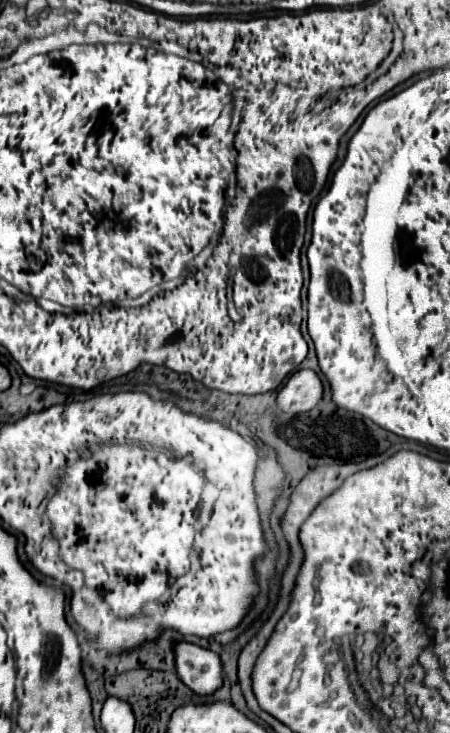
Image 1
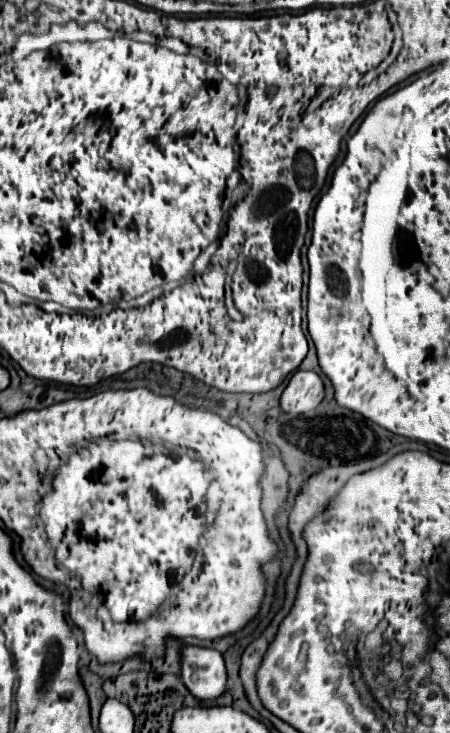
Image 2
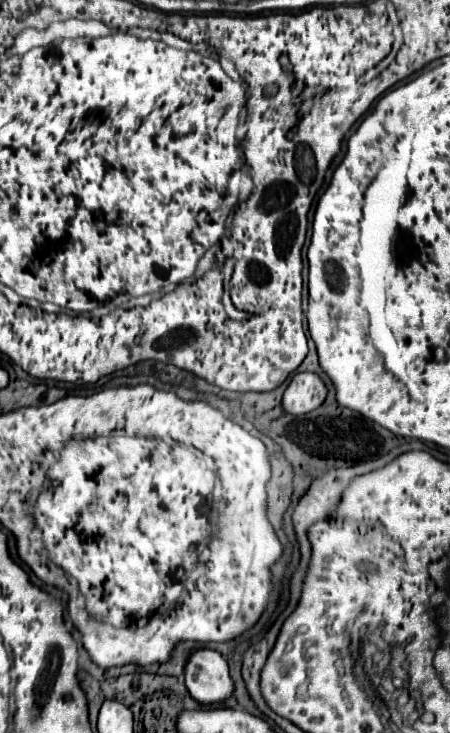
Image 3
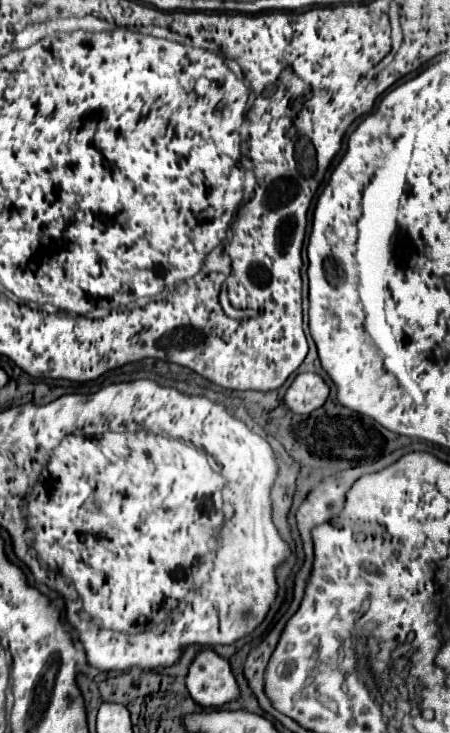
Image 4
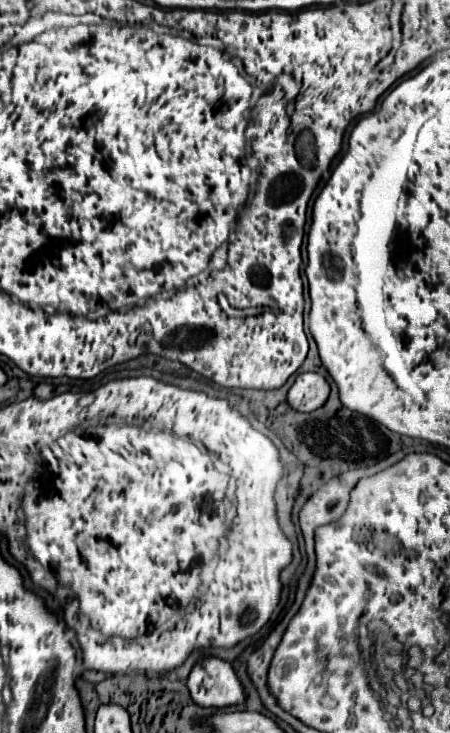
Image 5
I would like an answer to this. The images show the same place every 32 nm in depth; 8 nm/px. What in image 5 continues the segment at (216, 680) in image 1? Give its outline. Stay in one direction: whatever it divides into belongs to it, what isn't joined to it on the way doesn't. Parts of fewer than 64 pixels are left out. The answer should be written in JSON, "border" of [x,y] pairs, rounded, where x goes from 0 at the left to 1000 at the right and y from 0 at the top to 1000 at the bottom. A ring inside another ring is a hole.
{"border":[[[484,898],[436,906],[418,922],[418,939],[440,963],[498,966],[547,958],[547,941],[520,911]]]}

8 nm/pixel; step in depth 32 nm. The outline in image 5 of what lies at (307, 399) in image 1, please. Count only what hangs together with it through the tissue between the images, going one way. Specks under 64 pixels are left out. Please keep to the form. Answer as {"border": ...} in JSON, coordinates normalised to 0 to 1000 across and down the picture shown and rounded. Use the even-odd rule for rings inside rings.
{"border":[[[667,510],[640,535],[640,548],[662,562],[693,562],[718,554],[733,539],[733,524],[716,510]]]}

